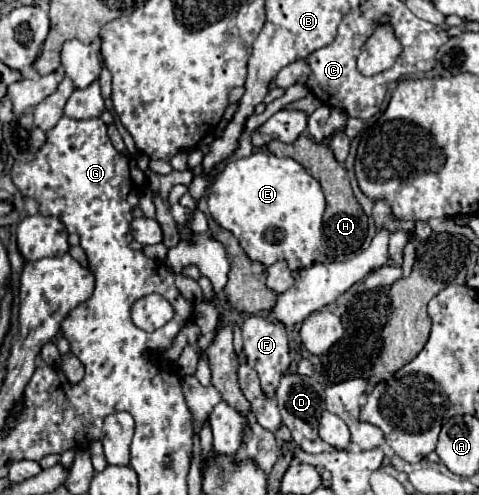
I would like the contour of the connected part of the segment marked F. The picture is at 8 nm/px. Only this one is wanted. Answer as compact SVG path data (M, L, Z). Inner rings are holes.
M250 315L242 323L242 339L244 339L246 361L252 369L256 369L264 395L274 397L280 379L290 373L290 363L292 363L292 349L290 349L286 327L280 321L268 321L260 315Z

